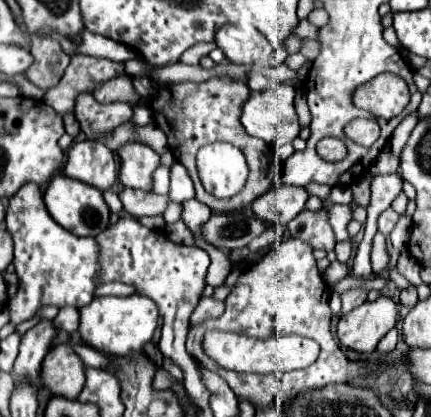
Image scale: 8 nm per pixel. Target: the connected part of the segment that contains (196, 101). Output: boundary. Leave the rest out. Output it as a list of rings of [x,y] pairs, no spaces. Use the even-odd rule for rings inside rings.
[[[209,79],[205,83],[191,83],[191,81],[173,83],[173,85],[167,85],[167,91],[165,91],[165,85],[163,85],[159,89],[159,93],[153,95],[153,101],[151,101],[155,125],[167,135],[167,145],[169,145],[171,153],[175,155],[175,159],[181,163],[181,157],[183,157],[183,165],[185,165],[189,177],[195,183],[197,201],[205,203],[215,213],[229,213],[229,211],[243,209],[273,187],[273,179],[269,179],[269,175],[267,175],[267,171],[269,171],[267,143],[247,135],[245,129],[241,127],[241,121],[239,121],[241,107],[247,101],[247,97],[249,97],[249,87],[243,81]],[[215,141],[227,141],[227,143],[239,147],[243,151],[243,155],[247,157],[247,163],[249,163],[247,187],[231,199],[215,199],[213,195],[207,195],[207,191],[203,189],[203,185],[197,177],[195,155],[201,147],[215,143]]]

